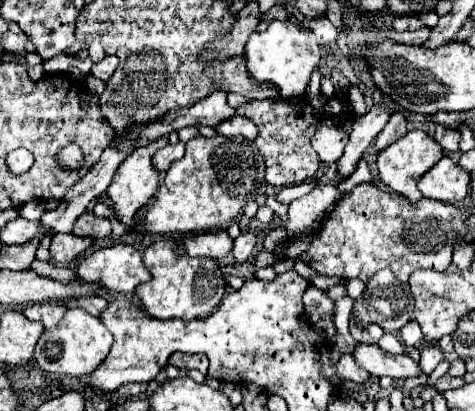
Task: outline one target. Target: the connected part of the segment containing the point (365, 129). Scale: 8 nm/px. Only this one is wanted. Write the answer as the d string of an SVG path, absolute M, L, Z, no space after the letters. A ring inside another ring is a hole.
M373 107L363 117L357 117L351 131L349 131L349 143L345 145L343 157L337 161L337 179L347 179L357 169L363 153L371 145L371 141L377 137L377 133L385 127L387 119L391 117L387 107Z

